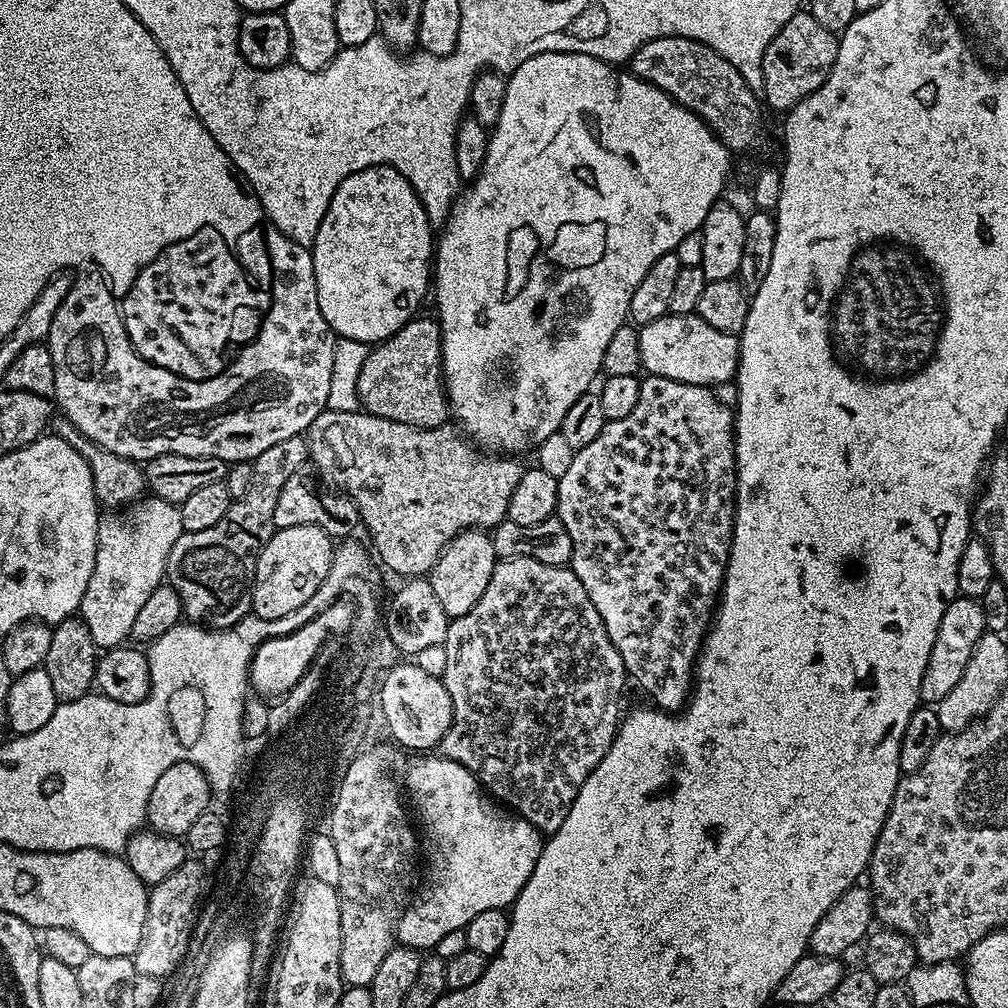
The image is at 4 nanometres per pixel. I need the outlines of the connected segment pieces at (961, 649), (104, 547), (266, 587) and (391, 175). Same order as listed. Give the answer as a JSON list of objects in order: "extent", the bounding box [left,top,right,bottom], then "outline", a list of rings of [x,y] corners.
[{"extent":[920,595,986,706],"outline":[[[957,595],[946,606],[946,614],[942,614],[942,623],[938,625],[938,634],[934,638],[934,650],[930,650],[930,662],[926,662],[926,672],[922,674],[920,699],[925,705],[935,706],[954,690],[958,678],[966,671],[966,662],[970,662],[970,654],[974,654],[974,646],[978,638],[986,631],[986,615],[979,599],[971,596]]]},{"extent":[80,497,184,649],"outline":[[[149,497],[135,503],[128,511],[128,516],[101,519],[99,534],[96,540],[94,571],[87,583],[83,601],[80,603],[80,618],[90,630],[91,637],[99,649],[123,645],[131,635],[134,620],[142,605],[150,598],[158,585],[163,583],[166,576],[169,552],[174,542],[184,532],[179,507],[164,499]]]},{"extent":[251,526,333,620],"outline":[[[318,526],[277,528],[270,539],[265,542],[264,549],[256,558],[256,573],[252,579],[251,615],[269,620],[270,618],[283,618],[285,614],[298,610],[298,606],[302,606],[302,602],[307,602],[314,594],[314,590],[318,590],[318,586],[322,586],[332,565],[333,551],[333,537],[328,536],[326,530],[322,530]]]},{"extent":[311,164,434,346],"outline":[[[386,164],[358,170],[354,174],[350,174],[350,178],[346,178],[342,182],[342,186],[338,186],[338,190],[334,190],[334,198],[330,198],[330,206],[322,218],[322,226],[318,226],[318,238],[314,238],[311,250],[314,278],[318,286],[318,306],[322,309],[322,318],[326,318],[326,322],[332,327],[332,331],[336,333],[337,337],[375,346],[381,340],[388,340],[402,326],[406,326],[408,321],[421,311],[420,303],[423,302],[424,295],[427,292],[429,295],[430,281],[434,276],[434,226],[428,220],[424,204],[410,186],[408,179],[398,169],[389,168]]]}]

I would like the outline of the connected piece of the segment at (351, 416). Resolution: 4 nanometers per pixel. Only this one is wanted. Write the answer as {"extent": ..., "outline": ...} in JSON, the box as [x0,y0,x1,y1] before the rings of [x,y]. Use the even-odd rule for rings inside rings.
{"extent":[306,410,526,578],"outline":[[[325,410],[320,412],[318,418],[314,418],[314,422],[309,426],[306,439],[311,467],[316,467],[317,470],[315,469],[315,471],[329,485],[334,486],[335,491],[343,492],[344,495],[350,497],[356,503],[361,525],[365,529],[368,527],[368,536],[372,539],[373,545],[371,544],[371,547],[374,549],[374,552],[374,547],[376,547],[377,553],[375,552],[375,555],[378,557],[378,560],[378,555],[380,555],[381,562],[390,571],[397,572],[400,578],[420,578],[425,574],[431,573],[433,566],[438,562],[438,558],[444,553],[444,547],[460,532],[467,532],[469,528],[492,530],[495,529],[497,524],[501,524],[508,514],[510,494],[514,494],[514,486],[518,486],[518,478],[522,478],[522,474],[526,470],[525,465],[520,465],[516,461],[519,459],[513,458],[511,455],[485,454],[483,451],[477,450],[455,427],[415,428],[414,426],[406,426],[398,422],[390,422],[381,416],[371,416],[369,412],[363,410],[355,412],[330,412]]]}

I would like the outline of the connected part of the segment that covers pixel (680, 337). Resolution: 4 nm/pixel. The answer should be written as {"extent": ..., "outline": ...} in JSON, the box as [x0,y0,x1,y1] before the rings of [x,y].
{"extent":[639,314,740,386],"outline":[[[671,314],[639,329],[642,350],[641,369],[649,376],[661,376],[687,384],[717,386],[731,381],[740,361],[740,341],[731,332],[723,332],[695,314]]]}

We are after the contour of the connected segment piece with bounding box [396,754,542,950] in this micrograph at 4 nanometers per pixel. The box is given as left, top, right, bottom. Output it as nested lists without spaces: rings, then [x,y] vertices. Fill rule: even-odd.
[[[443,754],[421,756],[424,757],[417,764],[408,768],[406,796],[414,809],[418,824],[420,819],[422,856],[423,859],[424,856],[428,859],[428,869],[424,872],[424,889],[420,892],[420,901],[417,904],[415,901],[405,908],[400,916],[396,927],[396,940],[406,948],[432,950],[445,934],[465,928],[477,914],[482,914],[482,910],[507,909],[516,903],[520,891],[534,874],[534,866],[538,862],[542,847],[542,833],[525,816],[507,816],[503,812],[505,809],[487,791],[482,790],[477,773],[471,772],[458,762],[447,760]]]

